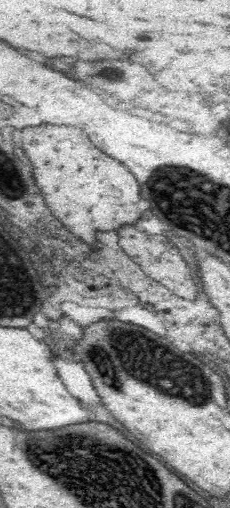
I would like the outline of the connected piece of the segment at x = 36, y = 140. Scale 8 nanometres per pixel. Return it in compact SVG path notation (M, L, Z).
M69 126L25 128L23 144L16 143L21 156L25 156L26 160L29 158L27 161L31 162L31 166L33 166L35 186L43 194L43 200L45 200L49 212L79 240L87 242L89 246L97 246L99 232L115 232L123 226L134 227L137 220L140 219L141 210L137 206L141 202L139 184L135 182L135 178L131 178L131 172L127 168L123 168L119 162L115 162L113 158L107 158L101 150L97 150L81 130L69 128Z

